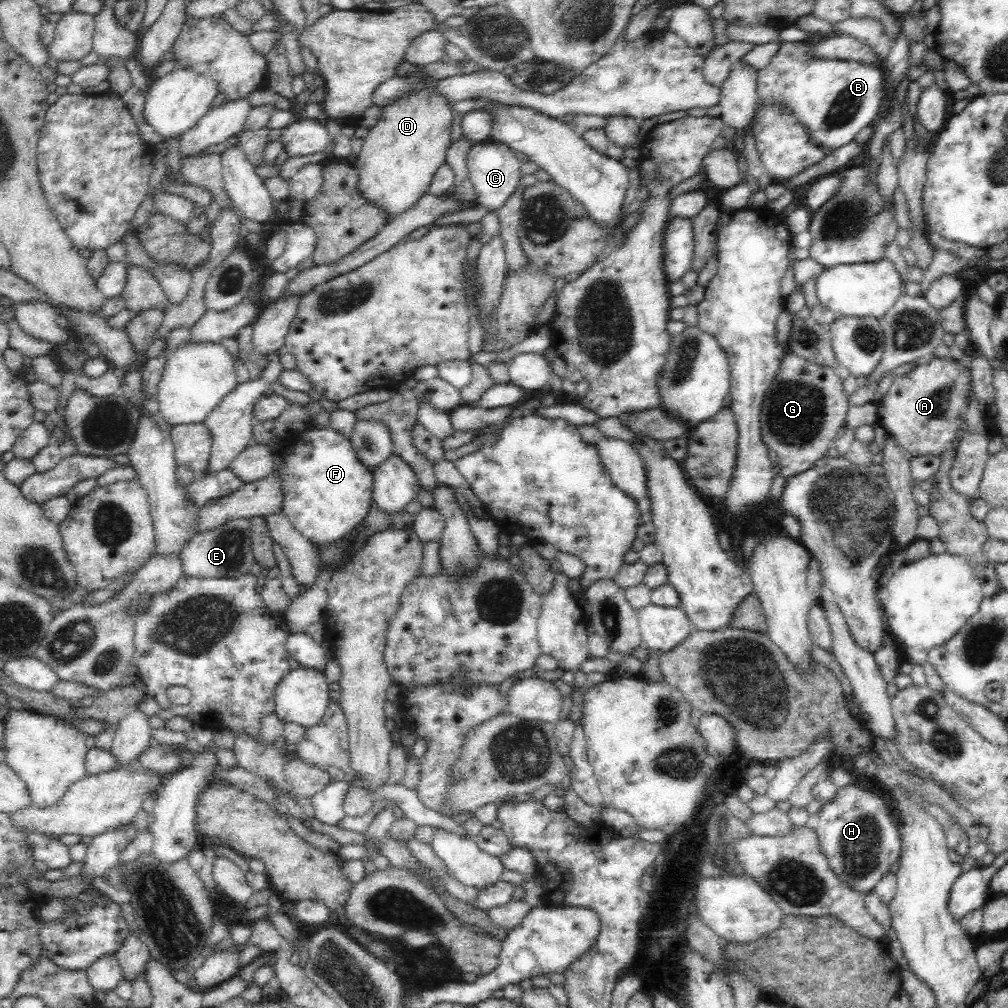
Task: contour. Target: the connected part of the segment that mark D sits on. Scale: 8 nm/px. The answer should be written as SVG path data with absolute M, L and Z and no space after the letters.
M419 91L418 93L408 93L405 98L394 102L388 107L384 107L384 115L382 119L376 124L376 126L370 128L369 133L366 137L363 138L363 147L357 155L357 163L355 164L356 171L358 171L358 193L366 201L369 202L372 206L383 210L385 220L392 220L396 217L399 217L400 214L404 214L406 210L410 210L423 196L429 192L429 186L433 181L435 174L442 164L445 164L445 154L452 142L450 136L450 129L456 129L457 127L453 123L455 120L454 112L452 111L452 103L444 101L438 93L434 91Z

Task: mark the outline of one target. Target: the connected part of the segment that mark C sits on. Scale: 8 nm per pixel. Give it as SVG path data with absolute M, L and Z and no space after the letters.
M491 141L474 143L468 154L467 170L474 189L477 202L491 211L502 206L508 196L518 188L522 177L522 162L516 157L516 153L508 146Z

